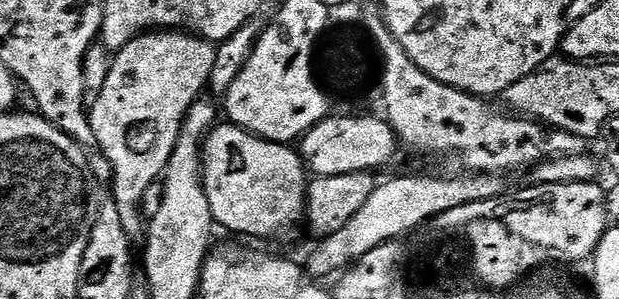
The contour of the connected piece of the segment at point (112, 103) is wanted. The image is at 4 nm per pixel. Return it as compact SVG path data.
M146 32L112 55L107 84L103 84L99 100L95 100L89 110L89 123L95 132L99 150L105 153L105 158L113 169L111 198L117 203L119 220L123 220L123 228L129 233L130 239L142 237L141 201L148 196L149 186L156 187L164 175L171 160L171 152L179 140L181 121L202 97L209 82L211 68L215 66L216 55L217 46L214 43L208 42L206 38L199 38L192 32Z

